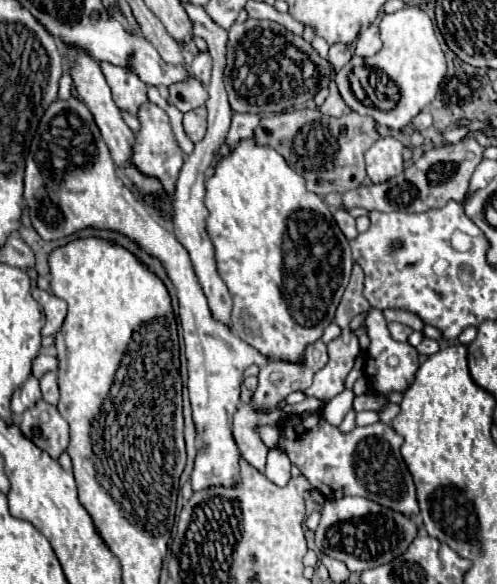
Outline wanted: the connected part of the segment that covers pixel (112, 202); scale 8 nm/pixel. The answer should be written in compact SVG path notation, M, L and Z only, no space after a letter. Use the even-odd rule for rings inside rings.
M57 99L43 113L27 157L25 201L33 227L47 241L67 237L83 227L111 229L135 239L149 255L161 259L179 295L179 317L183 323L185 355L189 367L187 389L193 405L197 435L203 439L203 449L197 453L191 473L193 491L201 491L213 485L235 485L239 475L237 461L241 453L233 441L231 425L233 413L239 405L243 371L253 363L269 363L269 357L257 353L257 349L241 341L235 333L211 317L207 299L189 261L189 253L173 235L171 225L163 225L159 219L155 219L151 209L143 201L139 203L133 191L123 183L115 161L111 159L109 149L99 133L99 127L95 125L95 119L91 119L91 111L81 99Z

